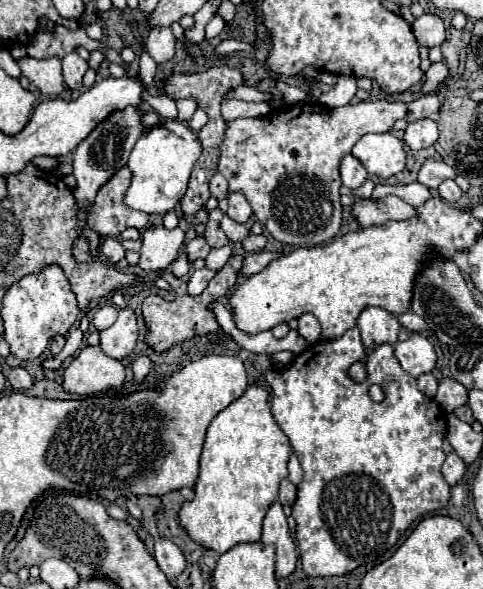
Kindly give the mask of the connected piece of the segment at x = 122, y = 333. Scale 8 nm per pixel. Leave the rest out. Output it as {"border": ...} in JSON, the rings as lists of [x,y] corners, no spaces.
{"border":[[[130,308],[118,312],[118,320],[100,332],[100,346],[112,358],[126,358],[138,340],[138,320]]]}

